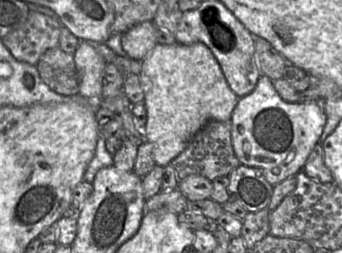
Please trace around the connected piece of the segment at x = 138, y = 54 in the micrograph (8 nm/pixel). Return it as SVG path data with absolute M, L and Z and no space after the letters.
M151 21L134 25L121 35L121 45L127 57L142 61L156 46L156 32Z

